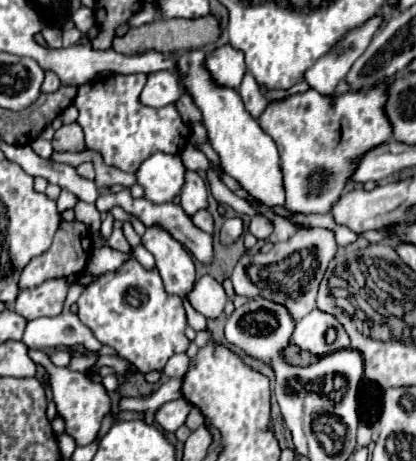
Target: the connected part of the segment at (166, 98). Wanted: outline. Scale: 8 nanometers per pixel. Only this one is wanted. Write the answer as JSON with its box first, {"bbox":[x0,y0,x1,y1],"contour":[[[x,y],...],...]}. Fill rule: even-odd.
{"bbox":[140,71,180,107],"contour":[[[172,71],[148,73],[148,81],[140,95],[140,101],[148,107],[166,107],[176,103],[180,97],[180,87]]]}

